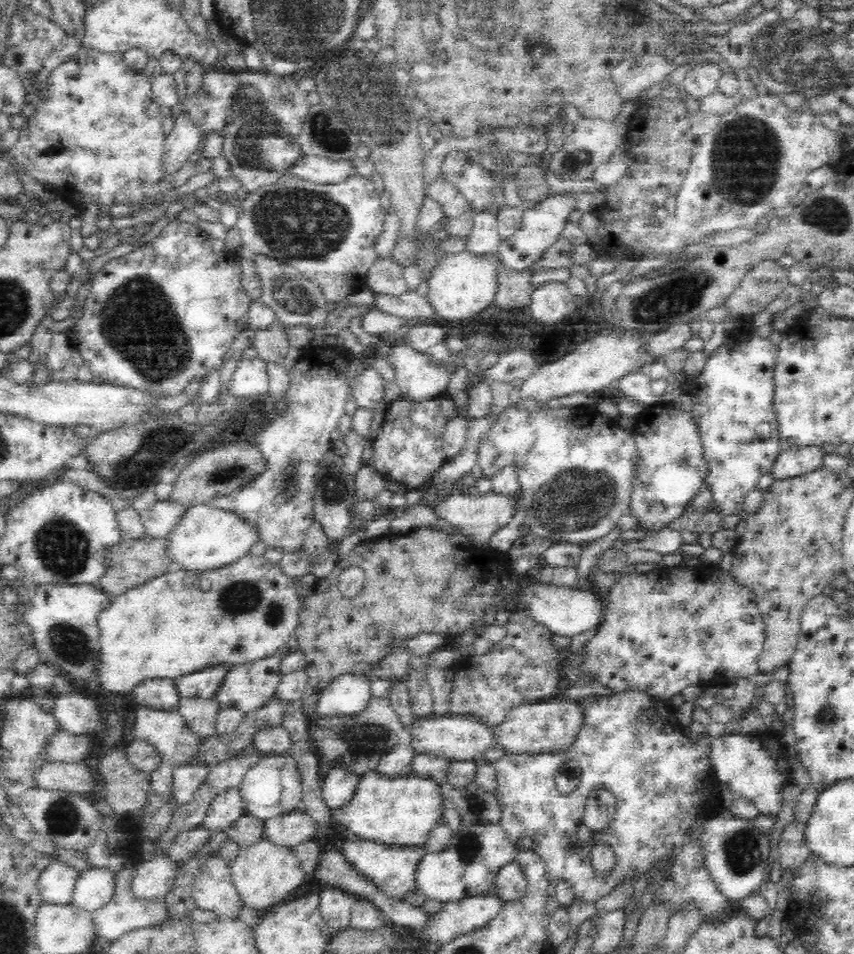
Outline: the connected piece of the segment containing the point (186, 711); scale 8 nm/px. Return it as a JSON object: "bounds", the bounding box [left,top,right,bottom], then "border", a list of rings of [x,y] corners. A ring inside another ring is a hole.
{"bounds":[175,698,219,742],"border":[[[198,698],[179,700],[175,709],[196,741],[202,742],[214,735],[215,718],[219,711],[216,701]]]}

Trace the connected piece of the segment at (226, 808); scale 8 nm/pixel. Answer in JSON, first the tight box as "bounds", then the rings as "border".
{"bounds":[203,786,245,830],"border":[[[226,786],[218,790],[208,804],[206,814],[203,818],[203,825],[212,830],[224,830],[230,822],[234,822],[245,814],[242,806],[239,788],[236,786]]]}

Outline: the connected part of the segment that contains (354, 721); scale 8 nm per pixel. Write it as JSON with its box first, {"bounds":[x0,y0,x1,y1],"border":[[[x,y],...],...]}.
{"bounds":[307,696,404,784],"border":[[[371,696],[362,710],[352,712],[350,715],[328,716],[310,713],[307,719],[308,743],[311,751],[316,755],[318,762],[316,772],[321,784],[325,776],[336,767],[359,775],[370,773],[366,772],[367,758],[375,753],[380,755],[387,753],[392,746],[400,744],[404,738],[400,718],[390,705],[388,697]]]}

